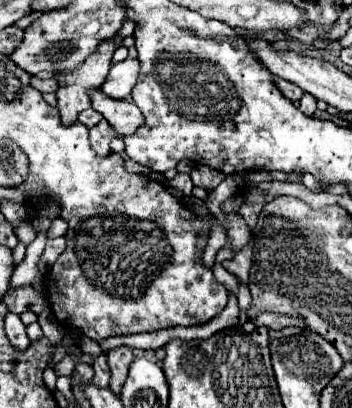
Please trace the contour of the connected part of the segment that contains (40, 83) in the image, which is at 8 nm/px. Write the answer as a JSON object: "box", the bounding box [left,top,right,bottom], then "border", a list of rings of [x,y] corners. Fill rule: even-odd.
{"box":[30,77,58,93],"border":[[[32,77],[30,85],[34,85],[34,89],[38,89],[40,93],[56,93],[56,89],[58,89],[58,81],[54,81],[54,79]]]}

